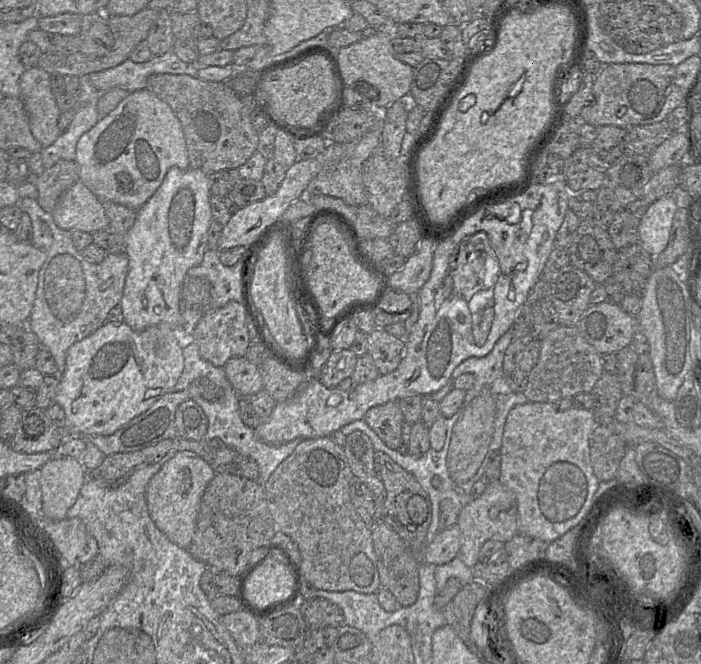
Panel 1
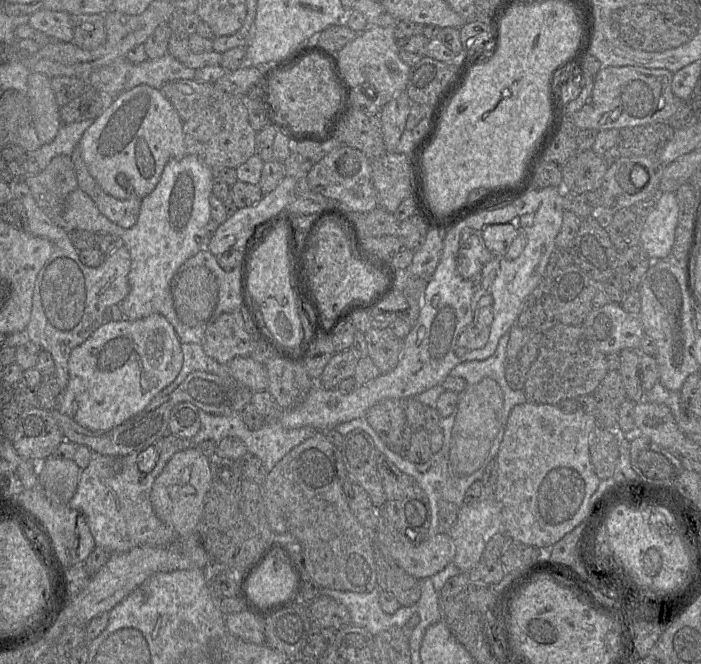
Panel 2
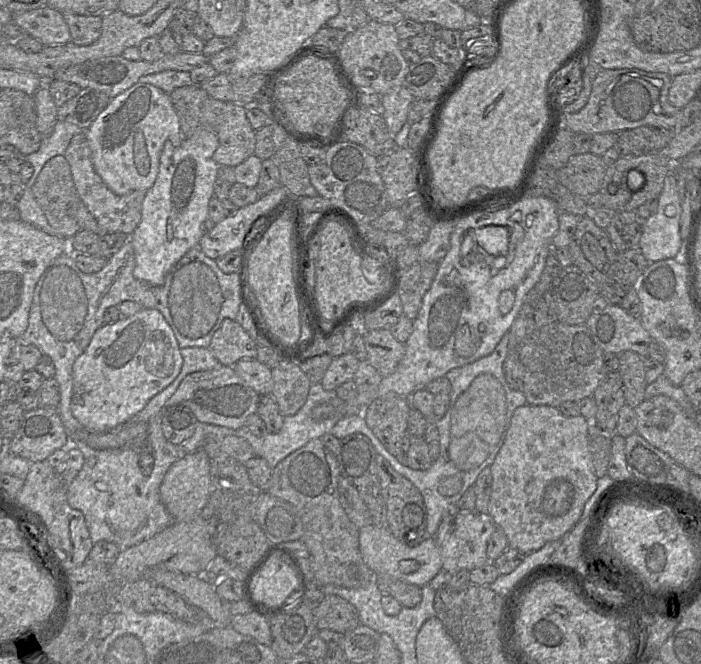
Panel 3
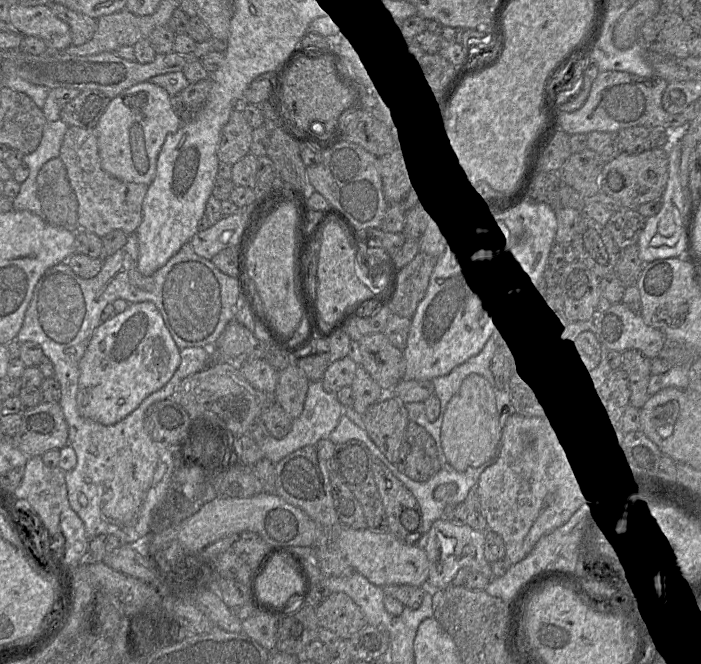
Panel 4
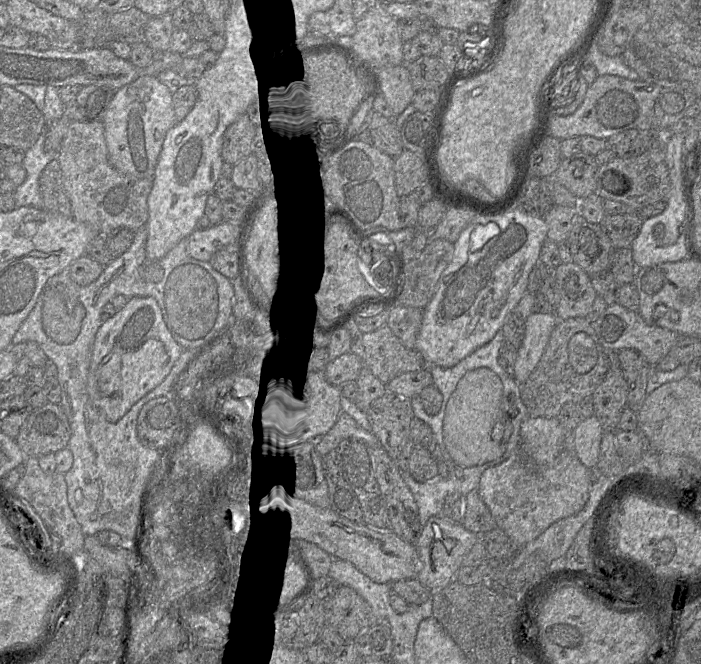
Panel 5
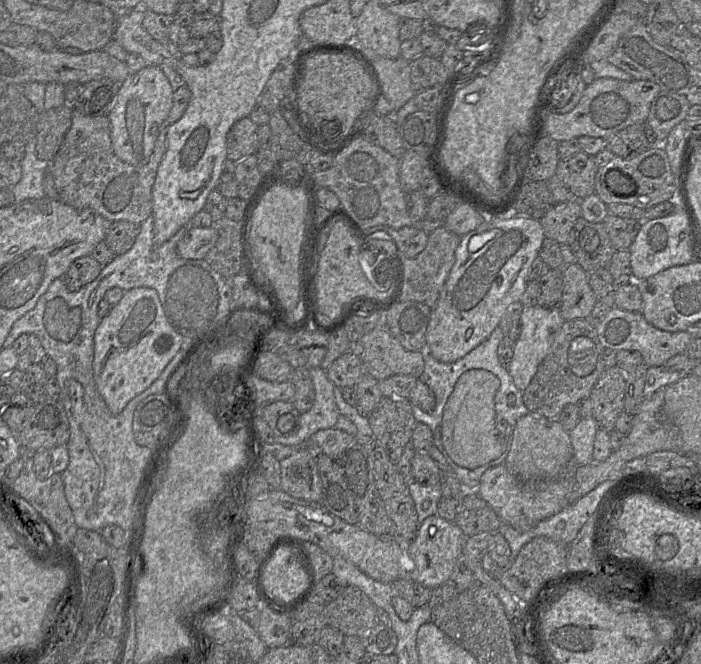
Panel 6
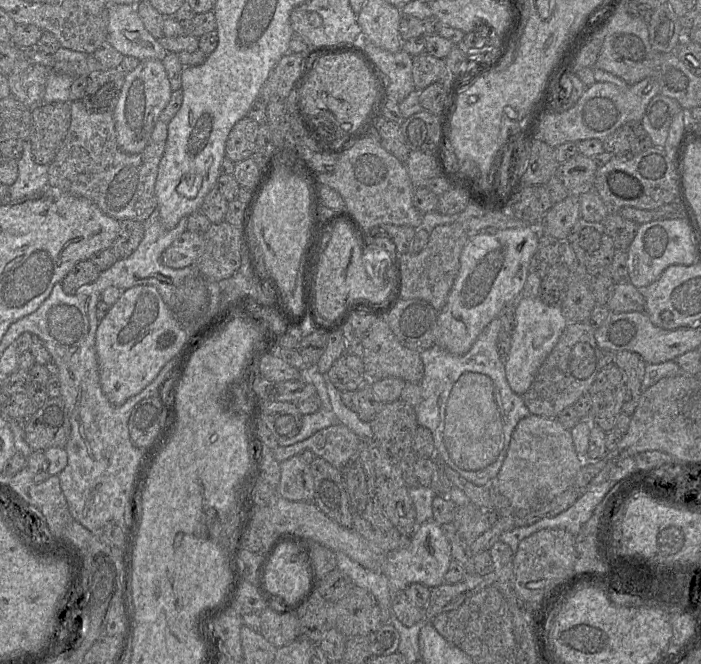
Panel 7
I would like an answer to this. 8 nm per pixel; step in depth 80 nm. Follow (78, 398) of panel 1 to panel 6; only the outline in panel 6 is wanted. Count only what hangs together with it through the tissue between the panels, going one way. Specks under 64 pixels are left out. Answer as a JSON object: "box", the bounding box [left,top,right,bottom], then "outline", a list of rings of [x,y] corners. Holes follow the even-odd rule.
{"box":[93,287,184,415],"outline":[[[147,287],[124,291],[118,304],[100,320],[94,334],[93,373],[97,390],[113,415],[120,414],[130,400],[145,391],[162,373],[184,343],[169,323],[156,290]]]}

